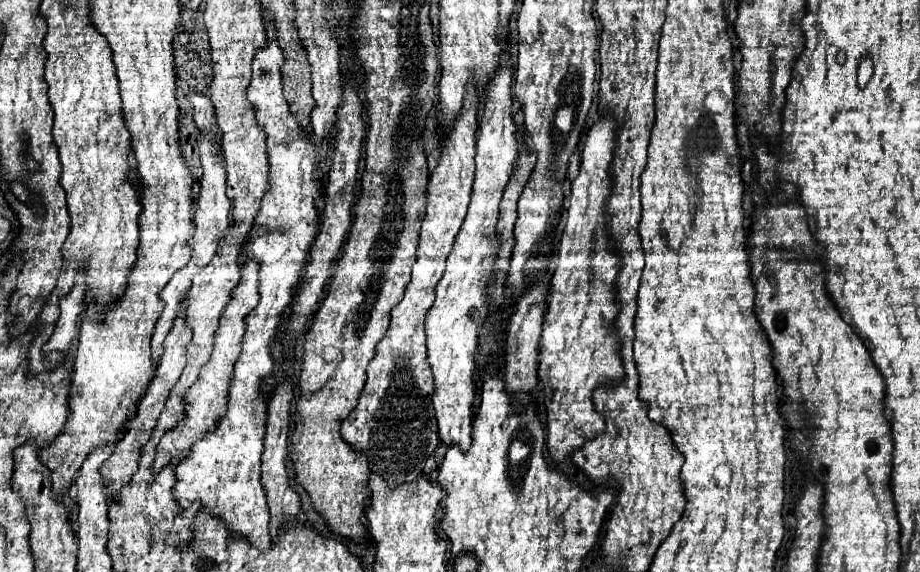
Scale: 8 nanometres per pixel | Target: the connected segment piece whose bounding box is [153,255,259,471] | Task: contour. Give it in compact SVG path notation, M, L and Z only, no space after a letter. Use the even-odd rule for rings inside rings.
M243 255L239 257L239 261L241 261L241 283L239 283L239 287L235 287L235 295L233 295L229 307L223 311L223 319L219 321L219 331L215 333L211 359L207 365L203 365L203 371L199 373L197 383L193 383L185 395L187 419L183 419L183 423L179 423L175 429L167 431L167 435L159 441L157 455L153 461L153 471L159 471L169 461L179 463L179 459L183 459L183 455L189 451L191 443L195 443L195 439L199 439L205 431L211 431L215 427L217 419L227 411L225 403L227 403L227 393L229 393L229 379L231 379L235 359L239 357L241 337L245 331L243 317L247 313L251 313L251 309L255 309L255 305L259 303L259 293L257 293L257 269L259 267L257 267L257 261L243 259Z

